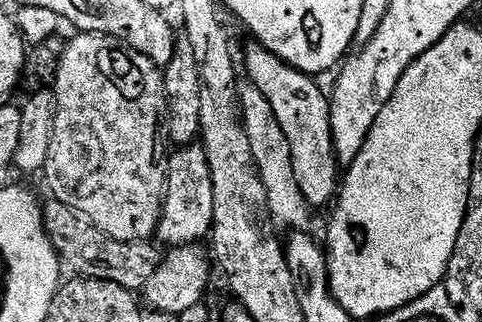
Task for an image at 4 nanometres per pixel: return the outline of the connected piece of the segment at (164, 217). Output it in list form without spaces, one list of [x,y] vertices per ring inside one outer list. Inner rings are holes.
[[[192,144],[174,149],[167,162],[165,202],[161,206],[156,237],[162,238],[169,248],[204,243],[210,237],[214,216],[215,188],[211,184],[211,168],[204,145]]]

